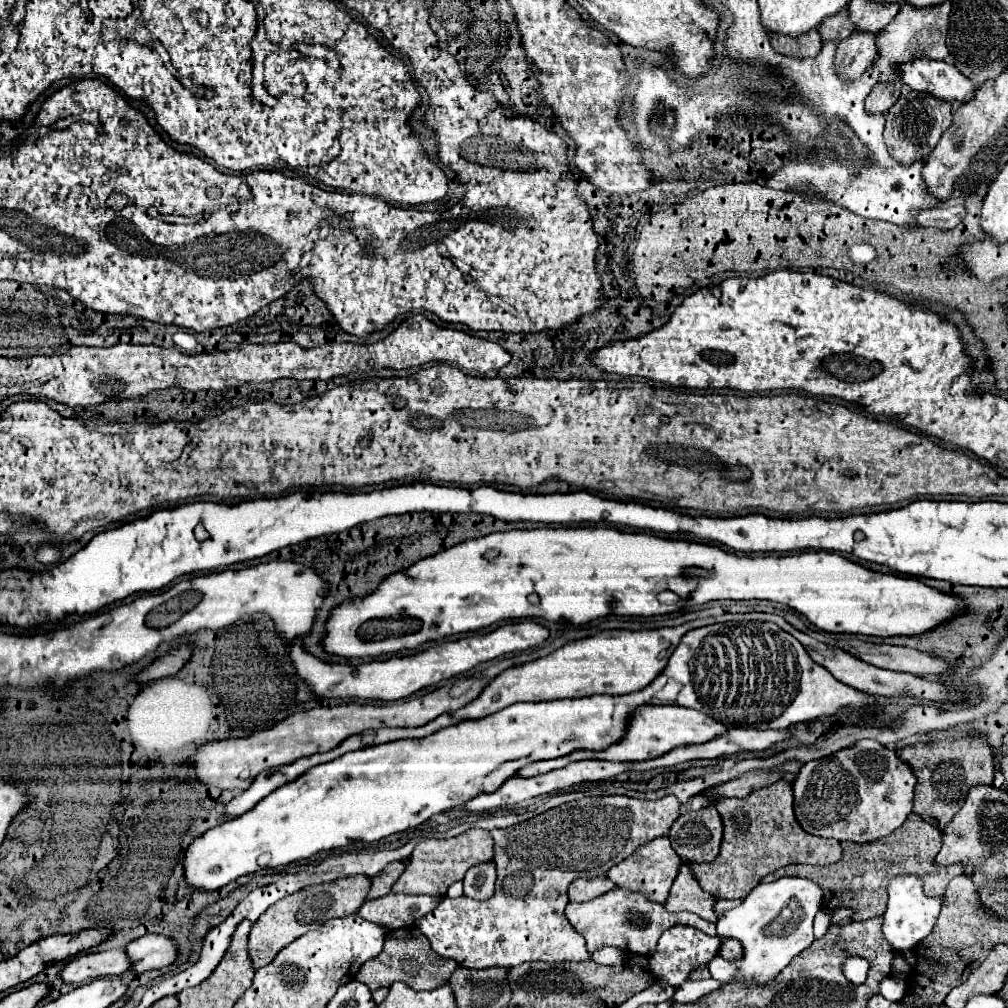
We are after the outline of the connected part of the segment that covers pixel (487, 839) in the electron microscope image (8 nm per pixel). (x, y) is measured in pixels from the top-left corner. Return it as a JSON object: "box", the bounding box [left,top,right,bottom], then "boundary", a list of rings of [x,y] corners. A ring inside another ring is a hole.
{"box":[392,829,492,897],"boundary":[[[470,829],[462,835],[450,837],[450,839],[424,839],[416,845],[412,857],[408,859],[408,865],[396,885],[392,887],[392,893],[406,893],[406,895],[430,895],[430,897],[444,897],[448,887],[456,881],[462,881],[464,873],[482,861],[492,859],[492,837],[484,829]]]}

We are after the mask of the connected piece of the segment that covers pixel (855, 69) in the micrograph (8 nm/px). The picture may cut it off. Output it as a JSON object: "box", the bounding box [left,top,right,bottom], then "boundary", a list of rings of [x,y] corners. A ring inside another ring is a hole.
{"box":[834,33,876,79],"boundary":[[[856,33],[842,39],[836,49],[834,67],[840,79],[858,79],[876,59],[876,45],[874,35],[870,33]]]}

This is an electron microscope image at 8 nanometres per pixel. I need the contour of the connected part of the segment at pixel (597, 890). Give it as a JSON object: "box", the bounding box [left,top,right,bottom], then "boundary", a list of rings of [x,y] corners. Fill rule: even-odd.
{"box":[568,877,614,901],"boundary":[[[606,877],[574,879],[574,883],[570,883],[568,887],[568,899],[570,901],[590,901],[598,895],[604,895],[610,889],[614,889],[614,883]]]}

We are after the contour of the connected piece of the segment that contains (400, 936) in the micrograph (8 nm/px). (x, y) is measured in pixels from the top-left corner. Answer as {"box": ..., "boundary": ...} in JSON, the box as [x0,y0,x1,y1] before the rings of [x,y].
{"box":[356,925,458,991],"boundary":[[[412,925],[412,927],[390,931],[384,939],[384,951],[380,951],[376,959],[370,959],[368,963],[364,963],[364,967],[360,967],[360,971],[356,973],[356,979],[368,985],[372,991],[380,987],[390,987],[396,981],[404,981],[416,991],[432,991],[436,987],[442,987],[450,979],[456,967],[458,967],[456,961],[436,955],[428,939],[420,933],[416,925]]]}

